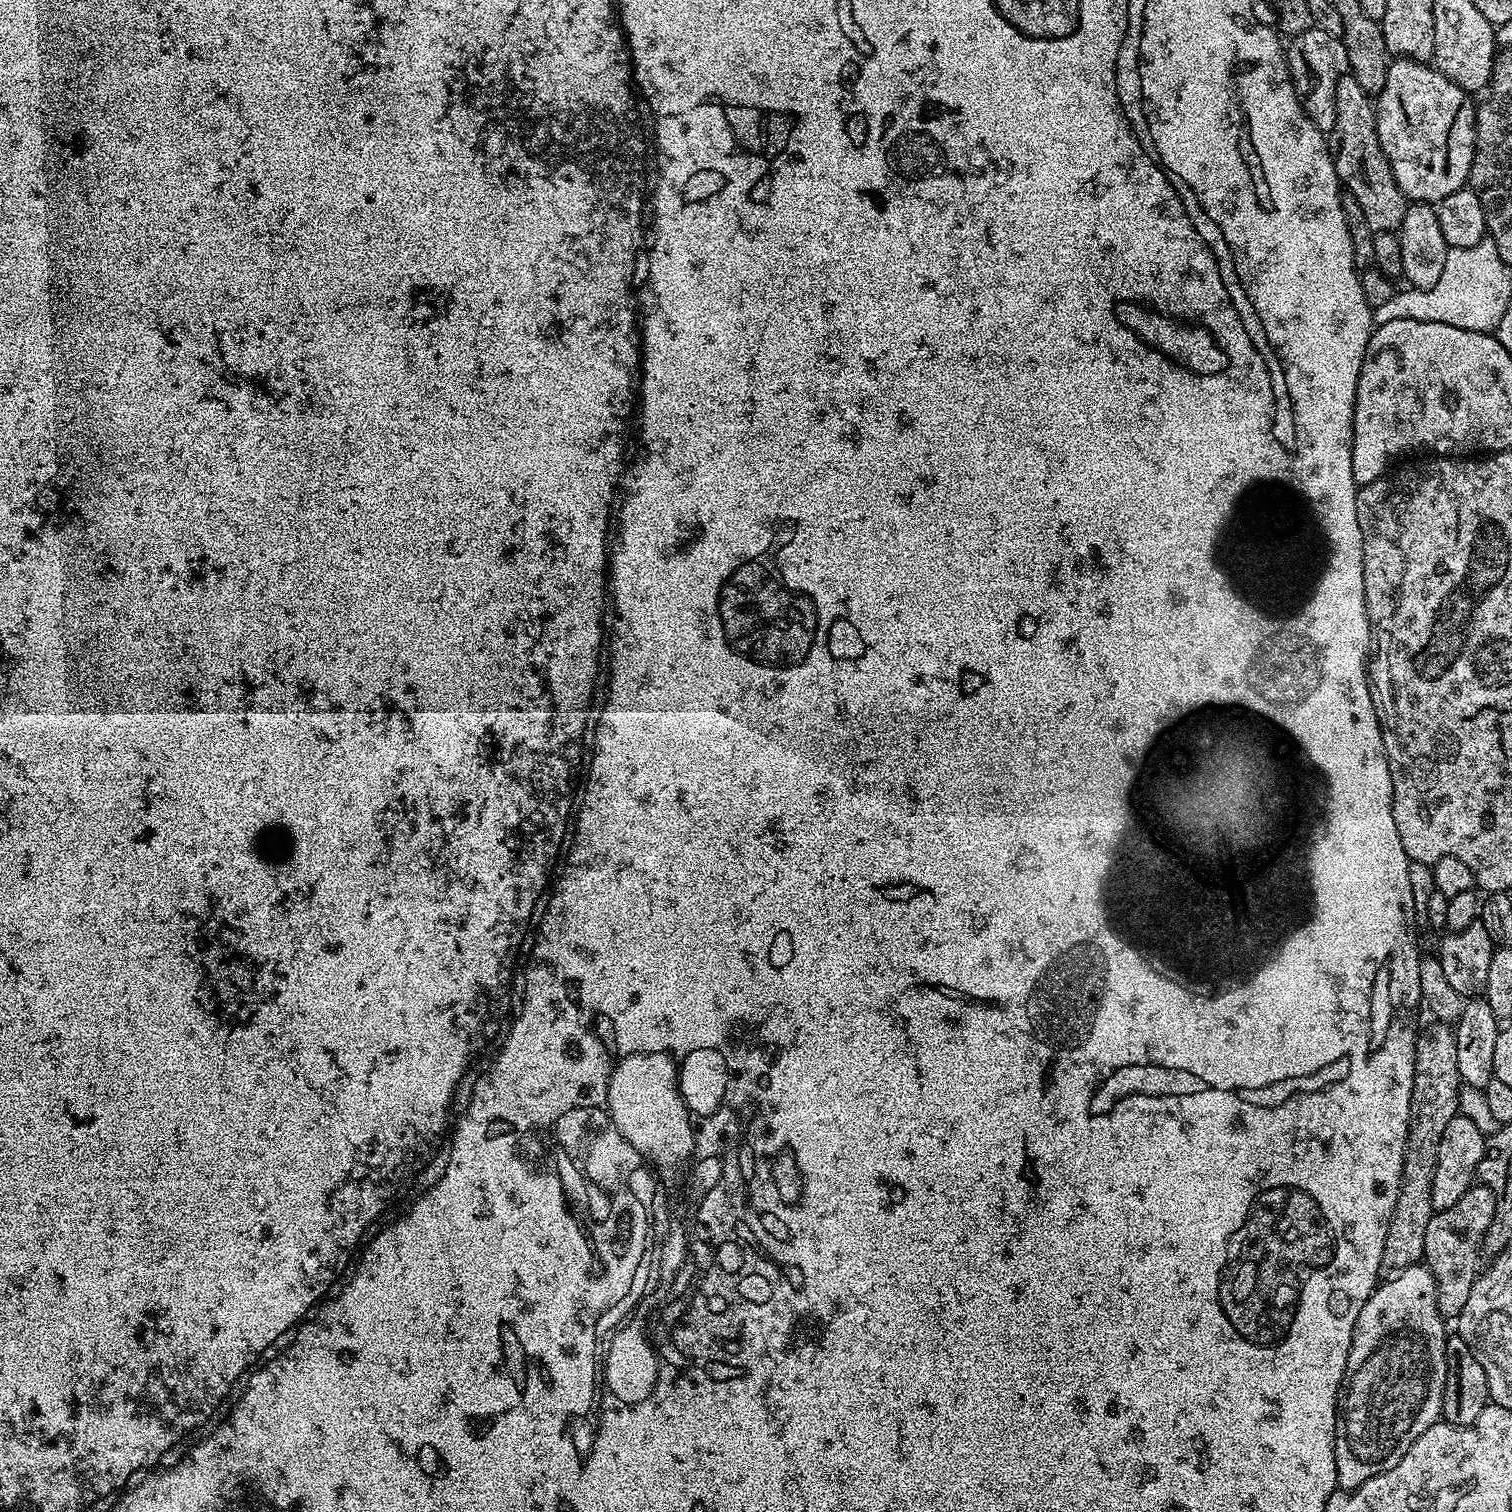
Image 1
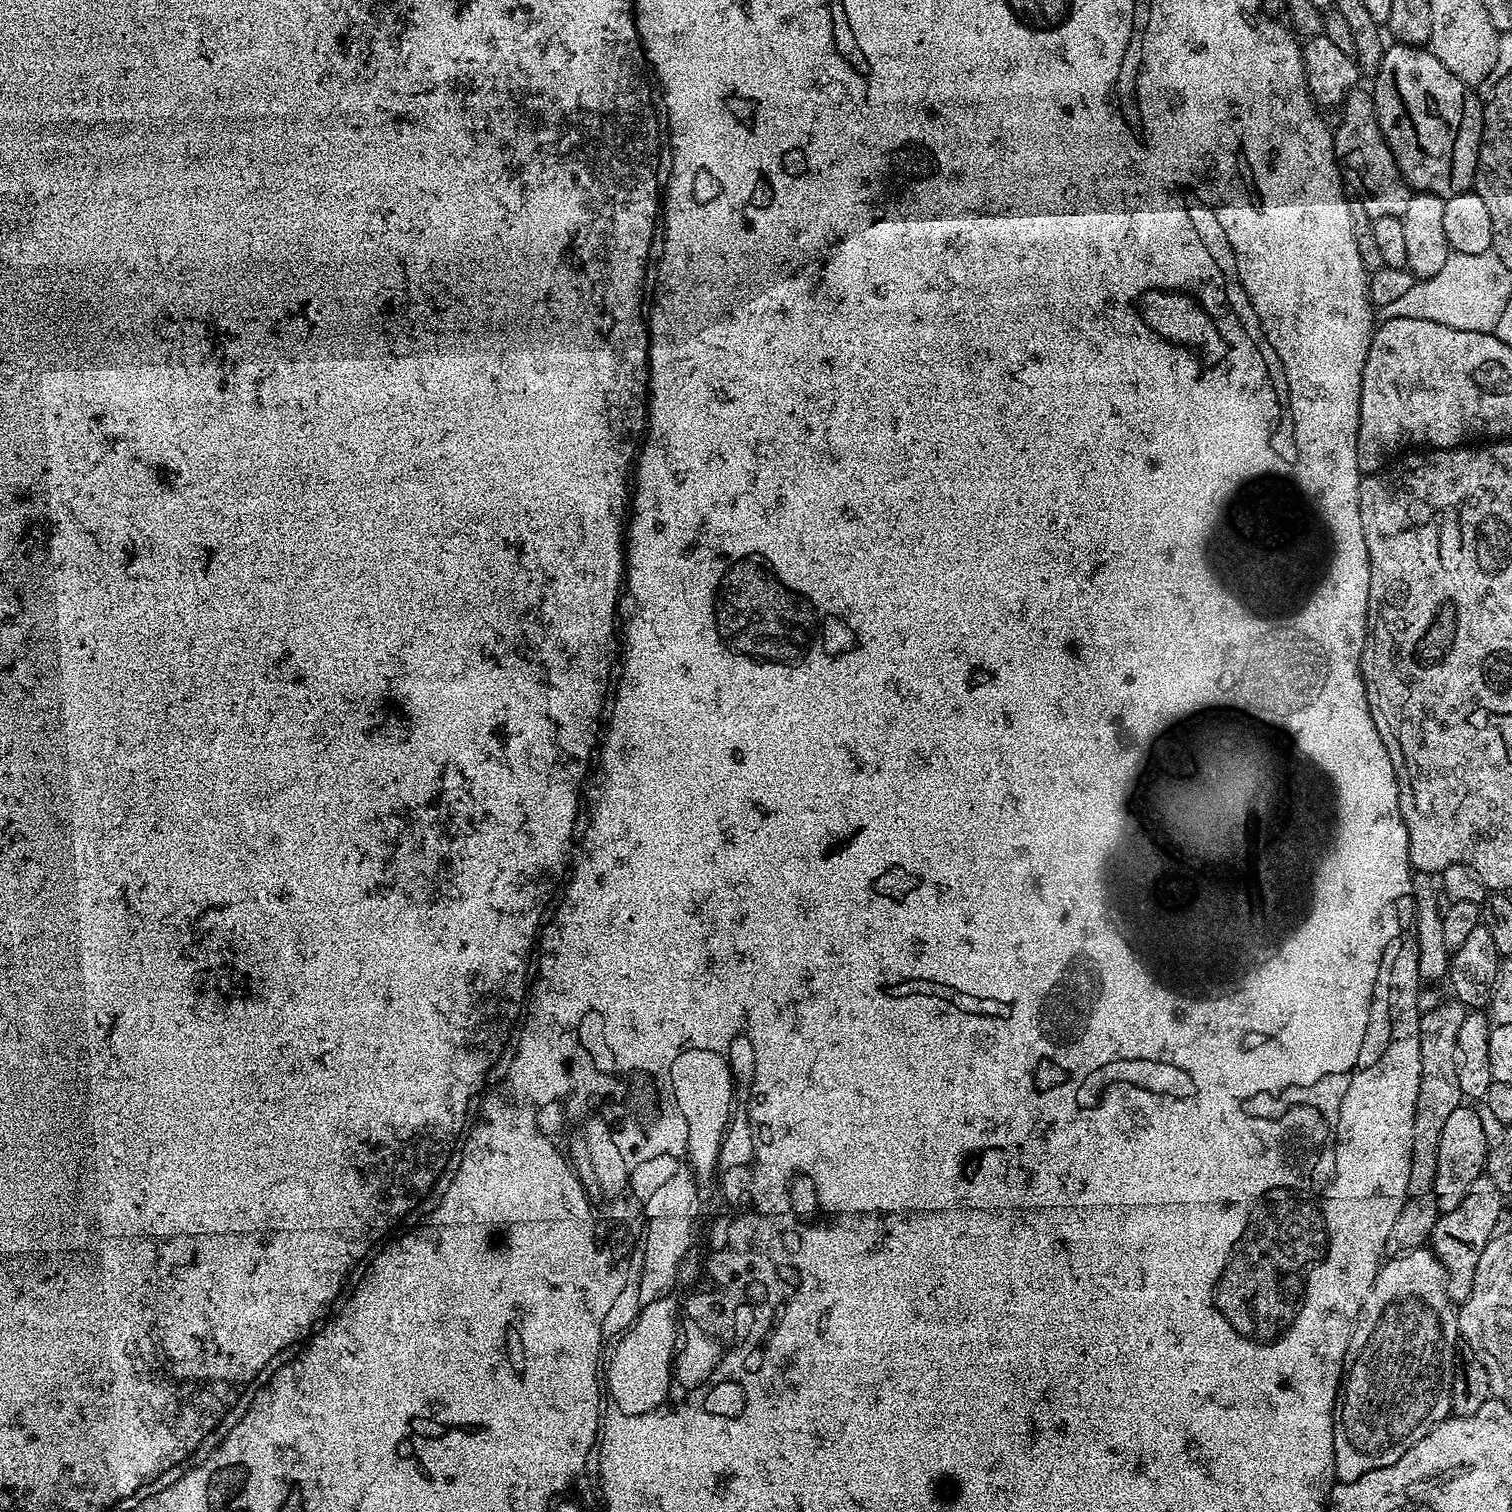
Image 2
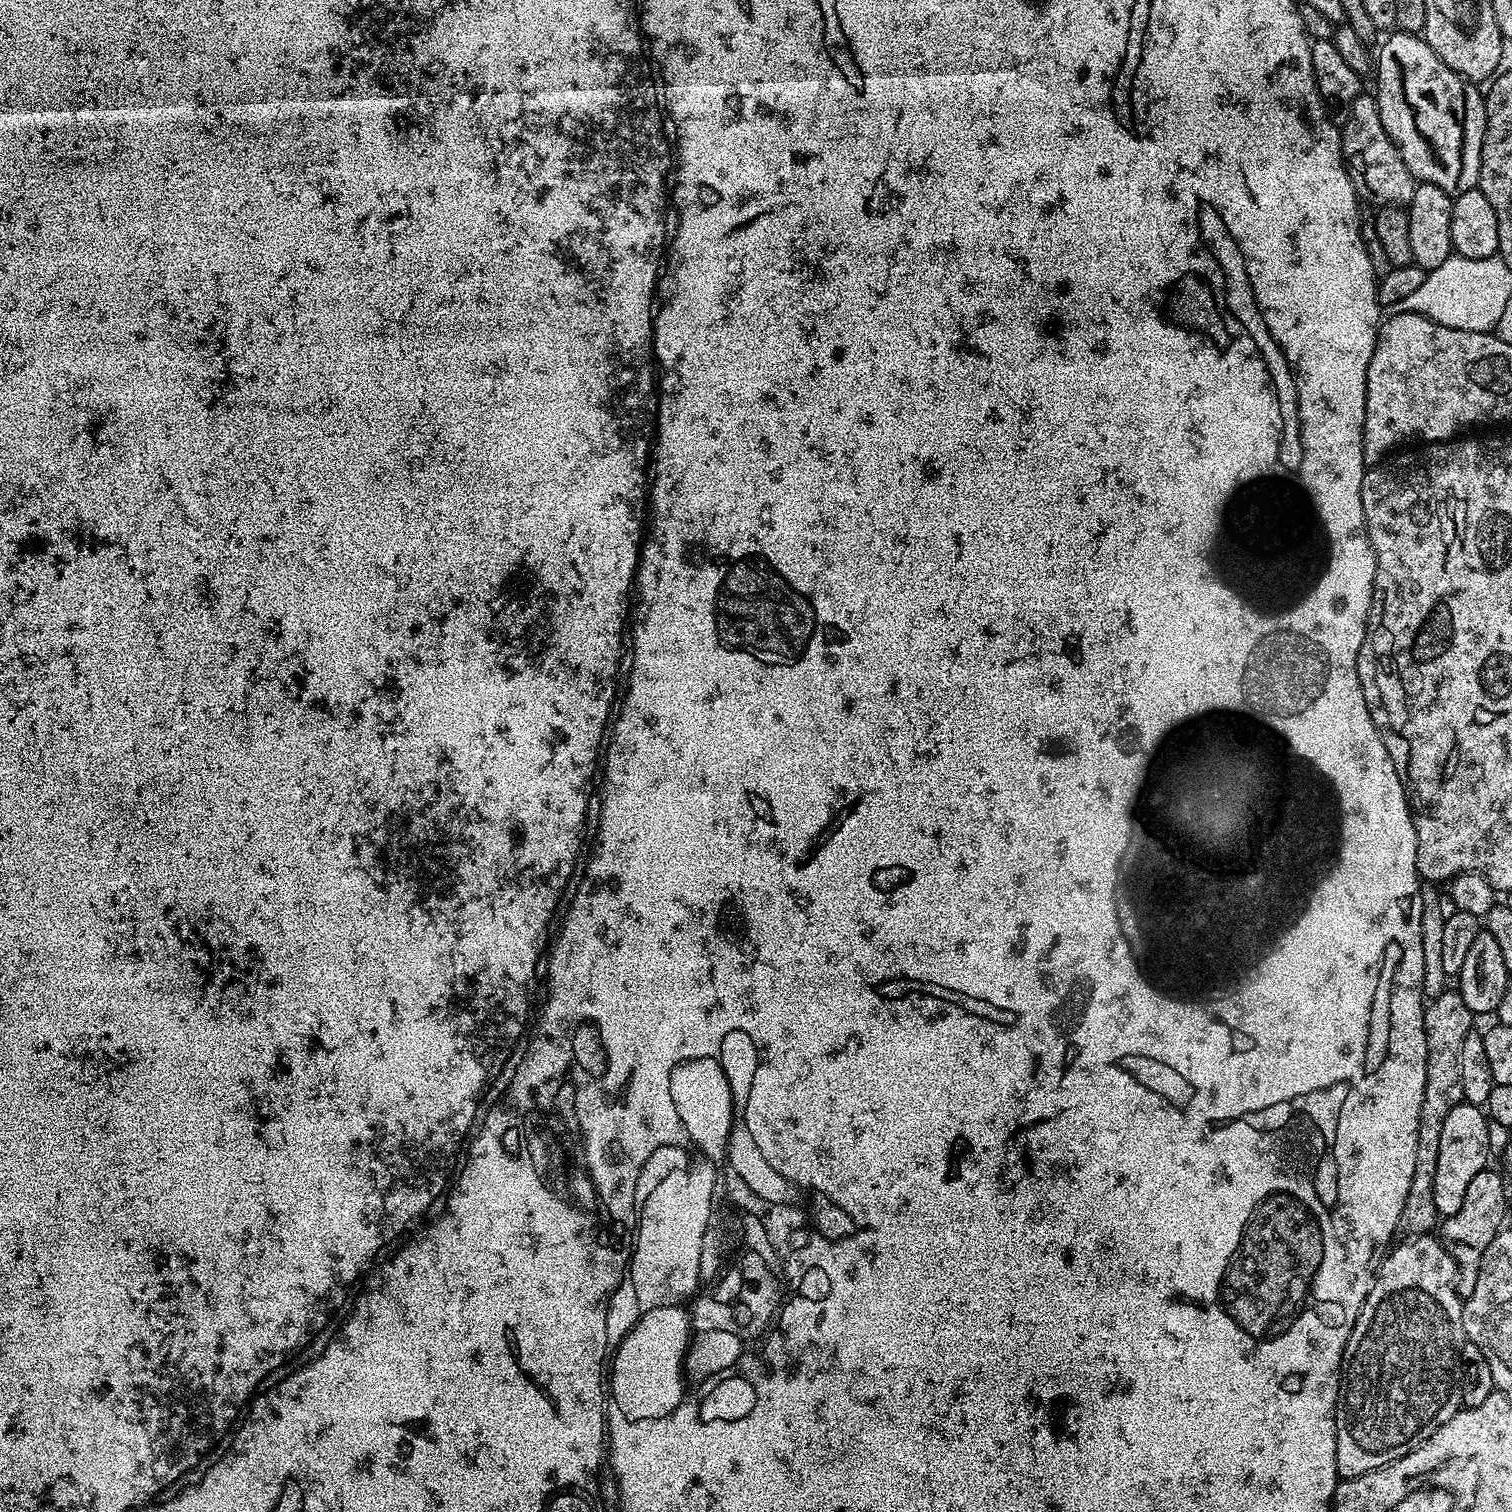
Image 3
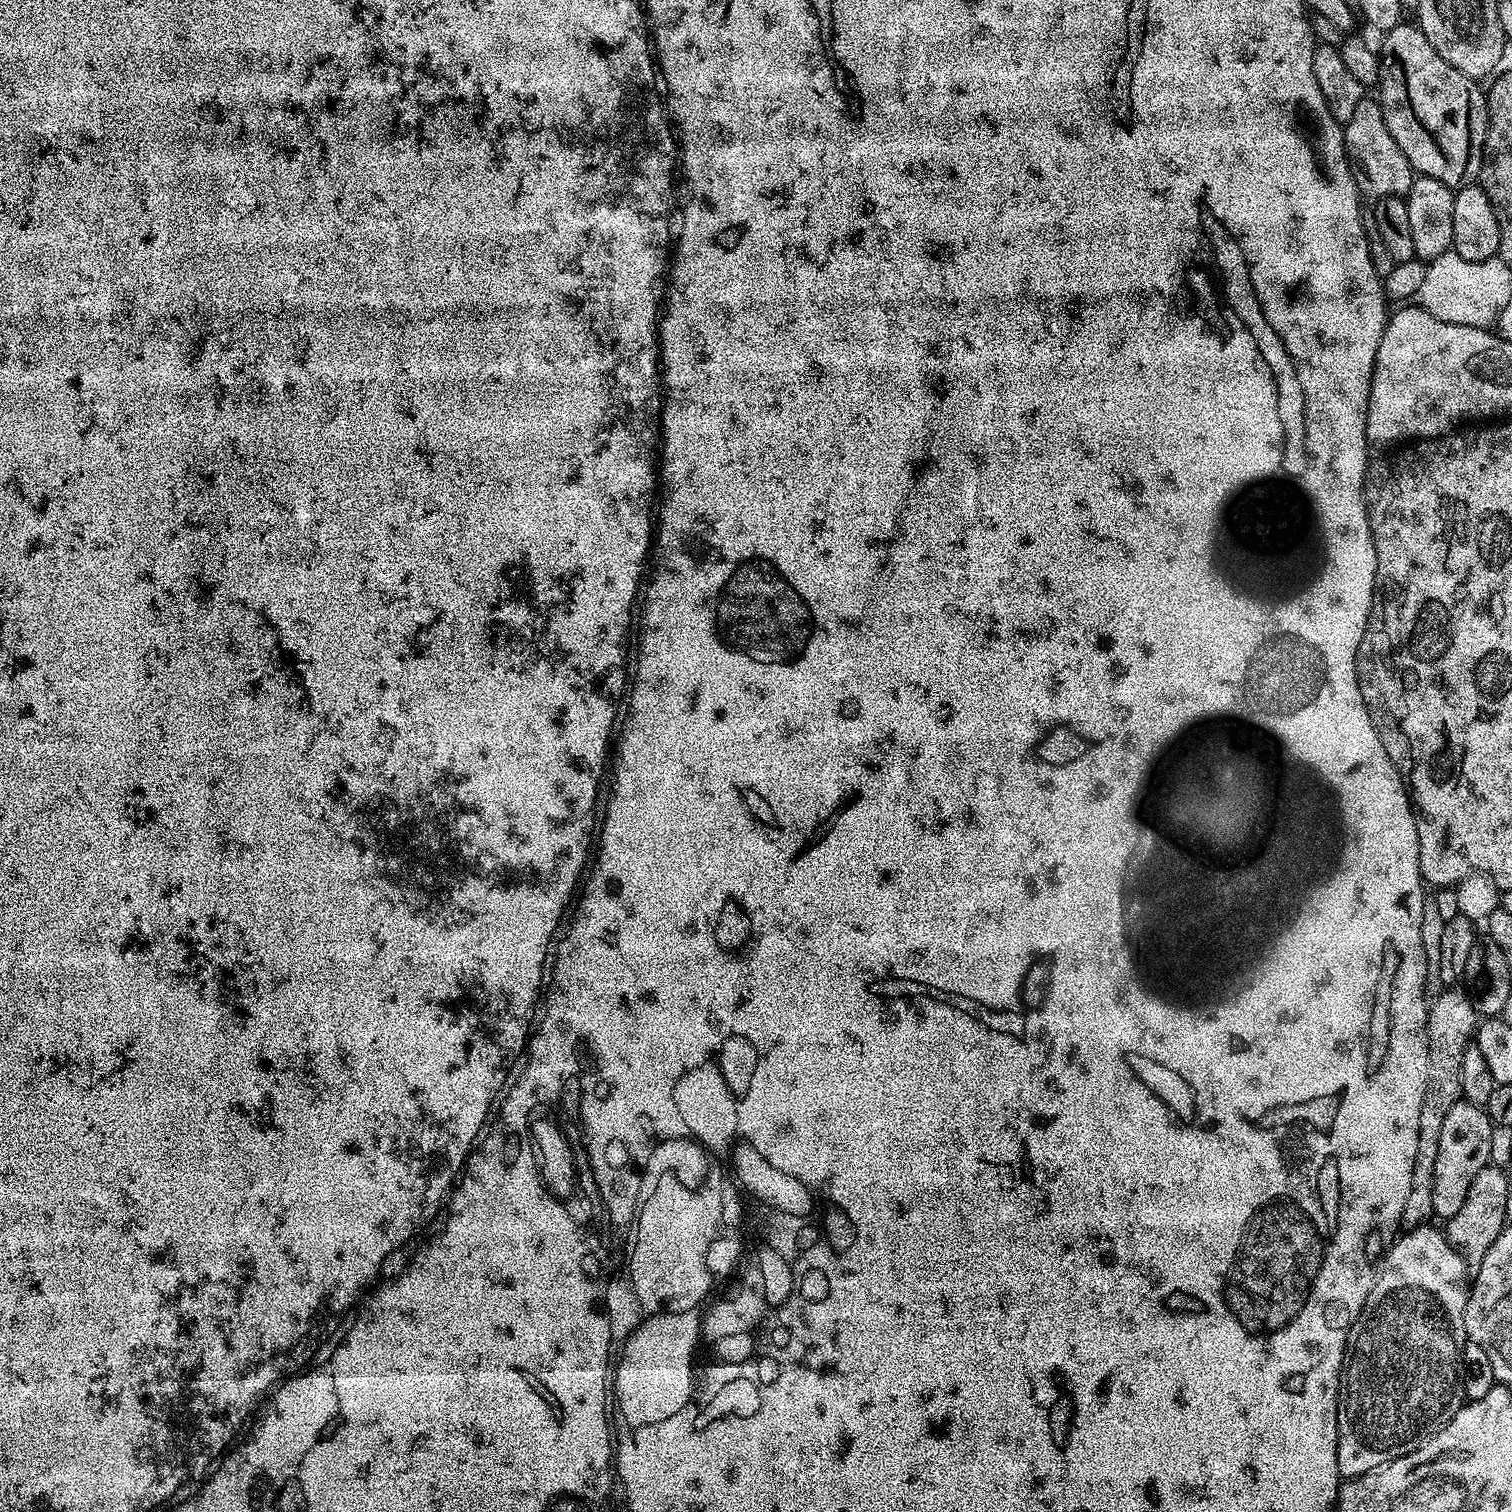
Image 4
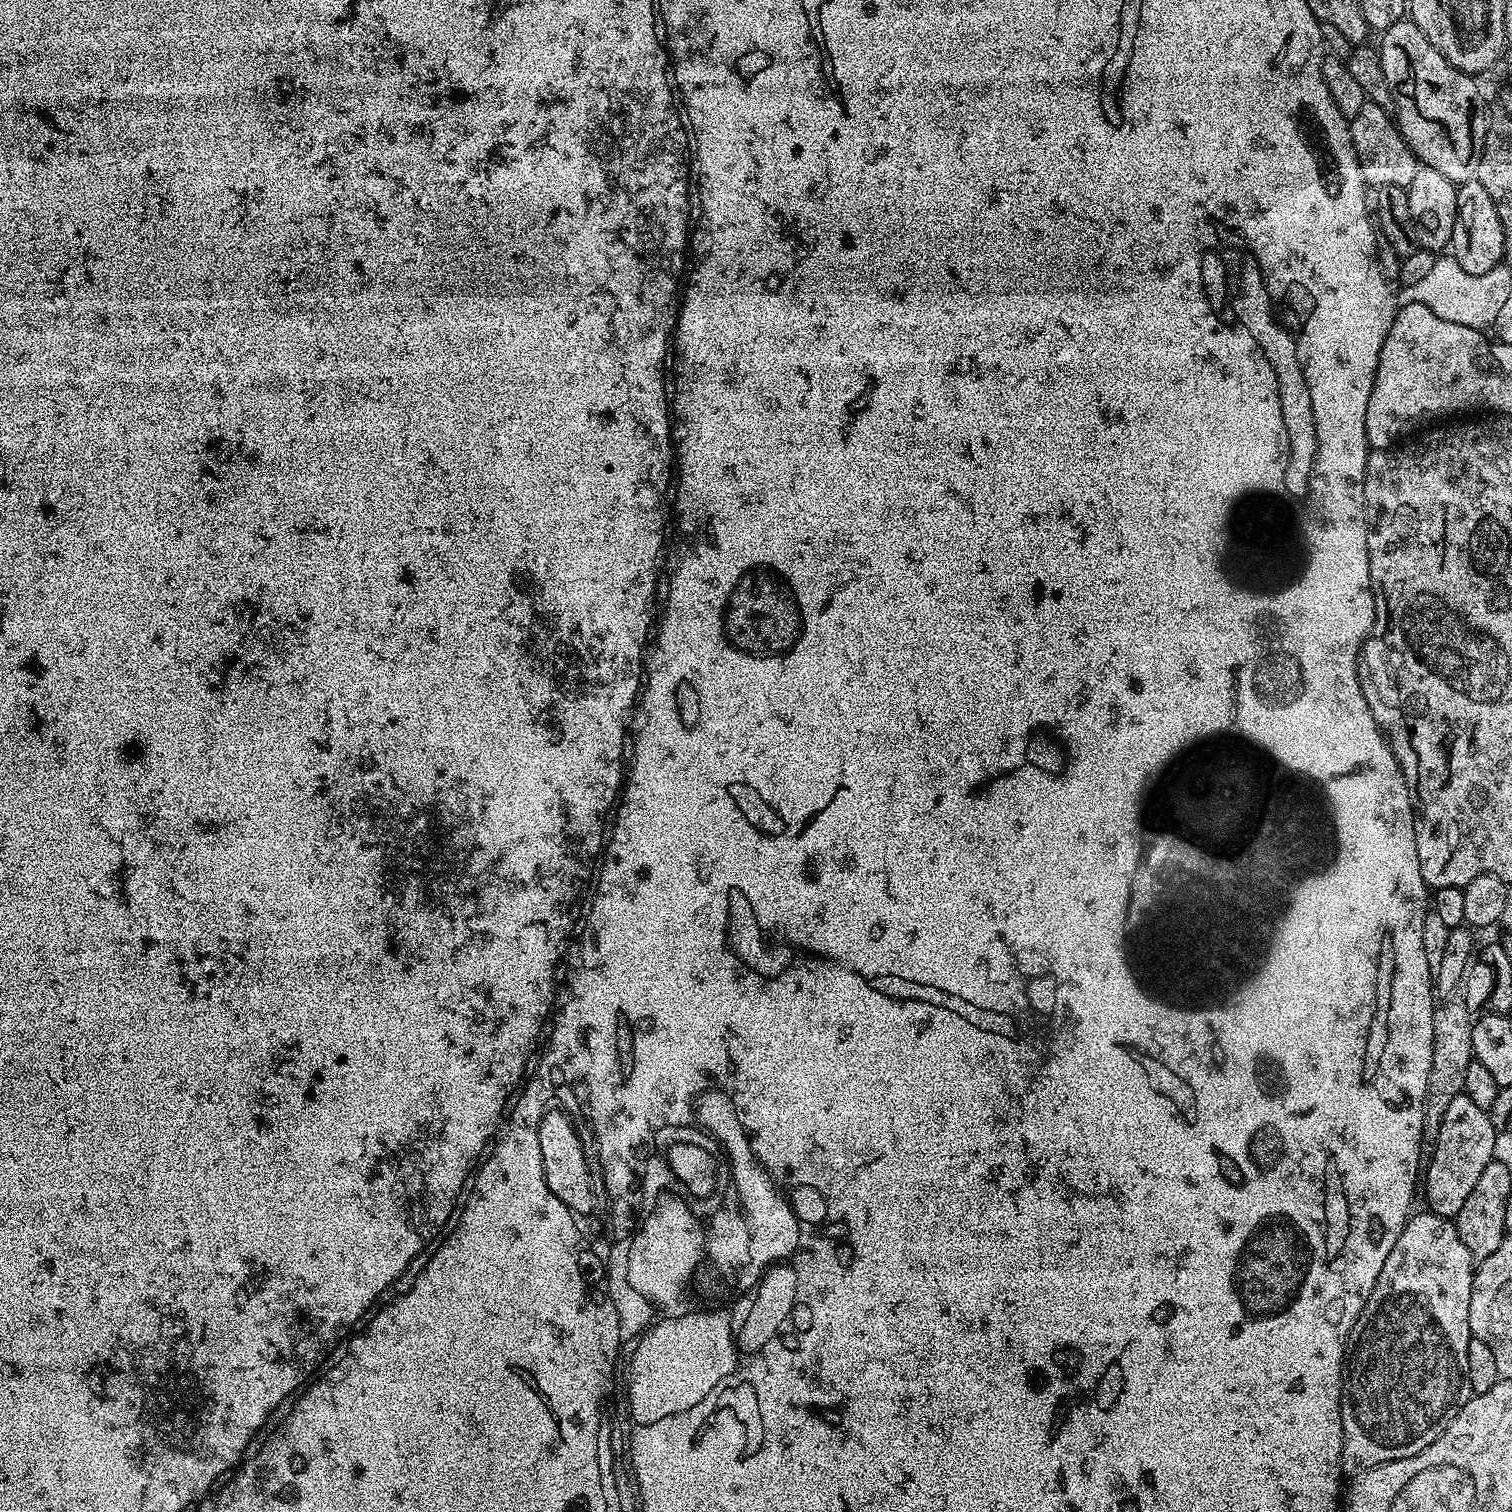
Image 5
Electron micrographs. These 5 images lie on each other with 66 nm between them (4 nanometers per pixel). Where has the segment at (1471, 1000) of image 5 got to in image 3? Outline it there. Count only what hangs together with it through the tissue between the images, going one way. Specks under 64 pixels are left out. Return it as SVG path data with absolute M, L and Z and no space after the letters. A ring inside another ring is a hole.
M1446 990L1424 1009L1426 1030L1426 1090L1422 1098L1422 1114L1418 1122L1418 1158L1414 1166L1414 1178L1410 1182L1410 1194L1406 1194L1406 1206L1400 1215L1401 1233L1405 1237L1429 1235L1437 1227L1438 1217L1434 1206L1434 1170L1438 1166L1438 1142L1442 1142L1442 1122L1446 1114L1464 1100L1462 1078L1458 1070L1458 1054L1462 1054L1462 1042L1473 1031L1474 1013L1463 1002L1459 991Z

